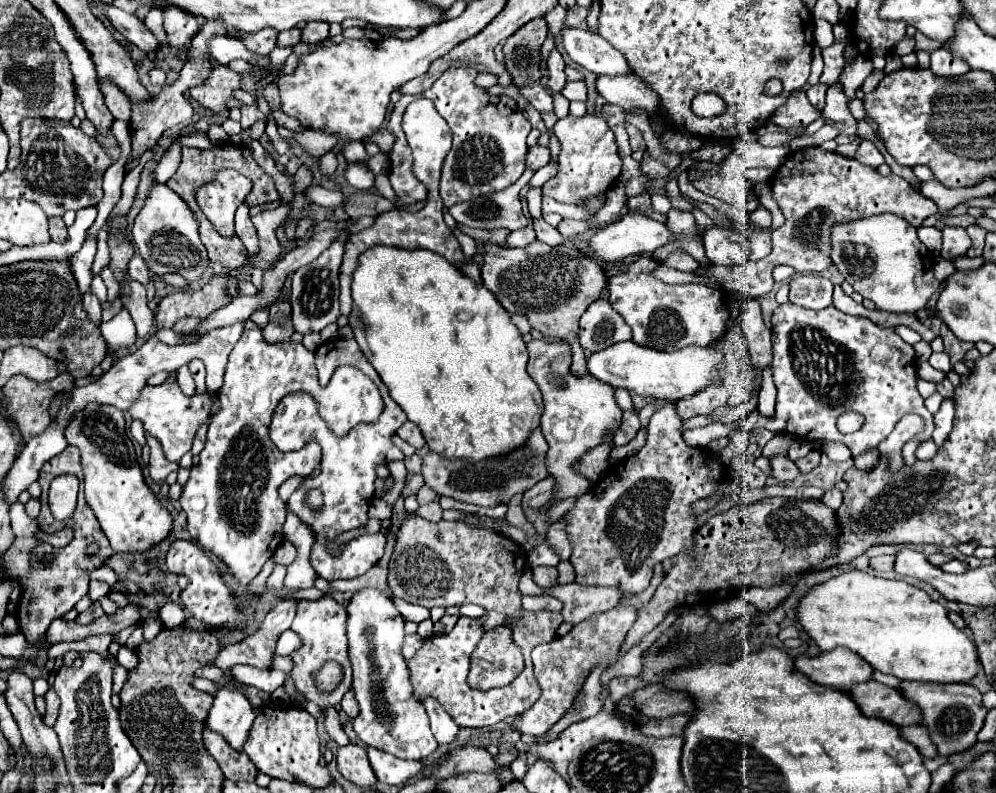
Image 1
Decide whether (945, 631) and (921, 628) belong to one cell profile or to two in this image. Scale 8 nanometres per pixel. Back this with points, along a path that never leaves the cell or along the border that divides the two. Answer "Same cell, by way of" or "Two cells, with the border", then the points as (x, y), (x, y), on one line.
Same cell, by way of (933, 634)

